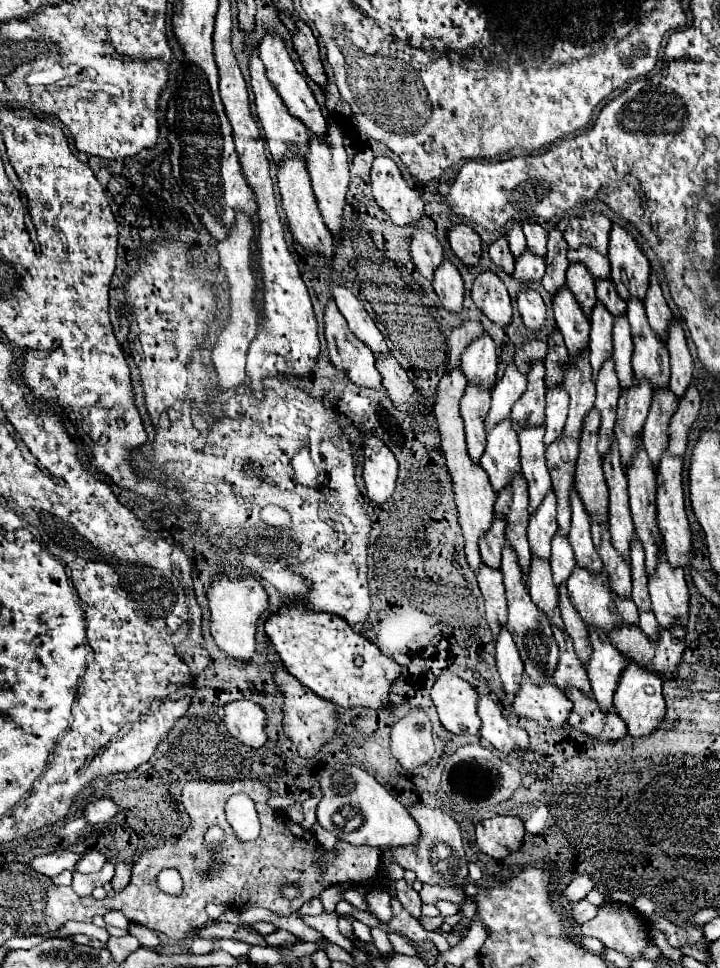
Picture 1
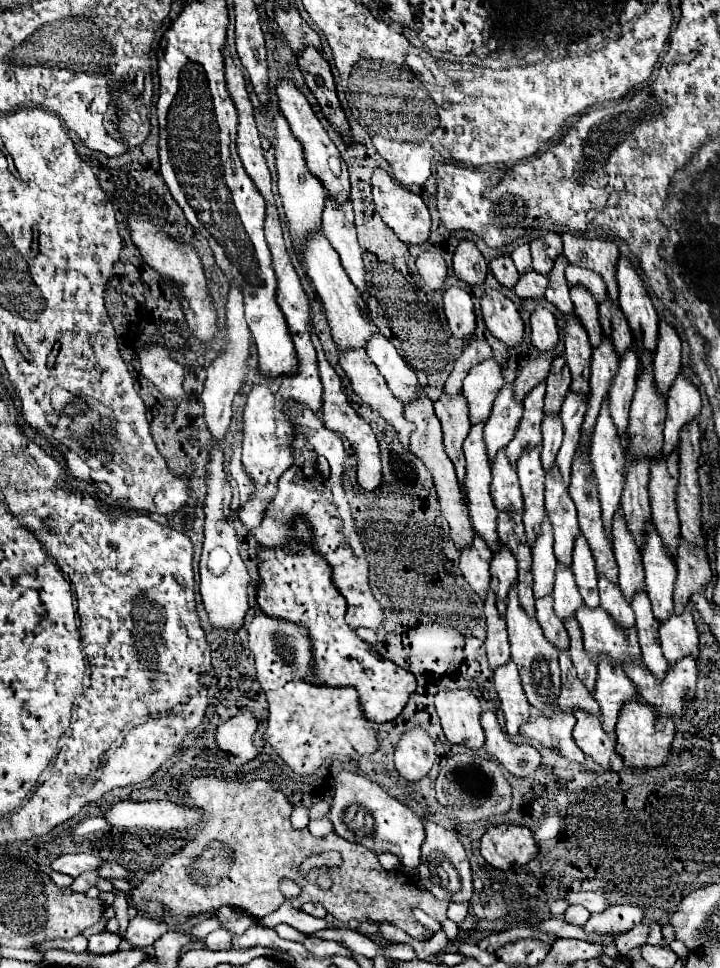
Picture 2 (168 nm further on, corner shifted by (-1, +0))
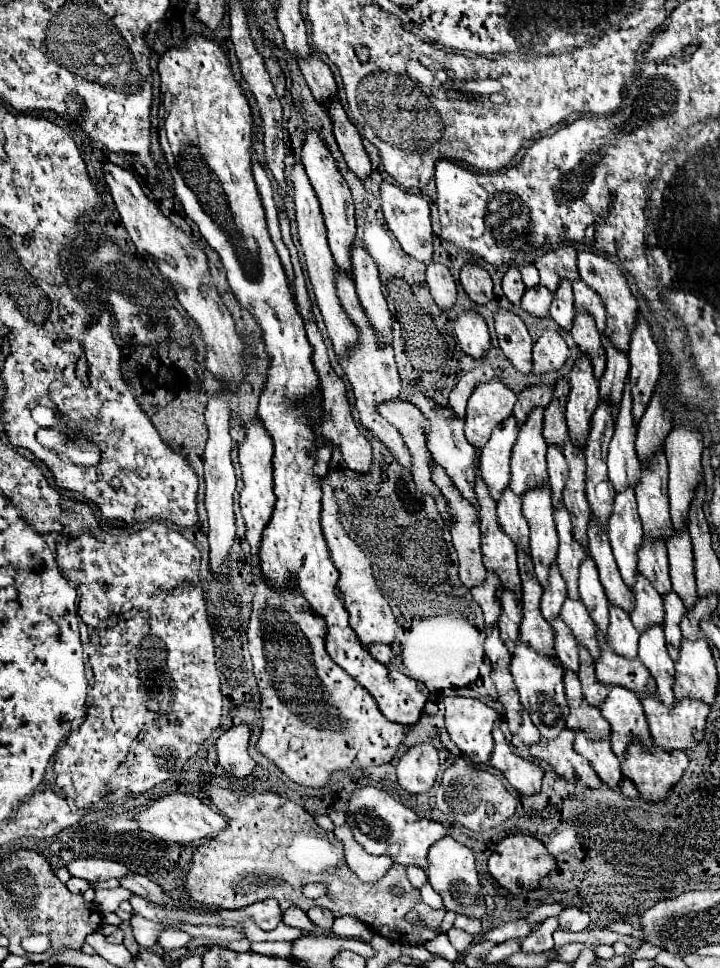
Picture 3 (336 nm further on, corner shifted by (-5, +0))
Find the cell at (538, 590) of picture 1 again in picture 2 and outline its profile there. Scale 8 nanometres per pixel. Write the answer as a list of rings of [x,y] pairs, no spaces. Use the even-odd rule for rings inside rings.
[[[545,595],[535,599],[535,607],[537,607],[537,621],[545,633],[545,637],[557,647],[557,649],[569,649],[569,635],[563,627],[563,621],[555,615],[553,611],[553,597]]]

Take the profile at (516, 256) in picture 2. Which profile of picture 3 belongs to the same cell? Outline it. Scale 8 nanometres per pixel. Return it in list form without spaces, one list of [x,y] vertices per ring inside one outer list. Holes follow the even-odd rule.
[[[535,265],[521,267],[519,271],[521,271],[521,275],[523,275],[523,283],[525,283],[525,287],[527,287],[527,289],[533,289],[533,287],[537,287],[537,285],[539,285],[539,273],[537,273]]]

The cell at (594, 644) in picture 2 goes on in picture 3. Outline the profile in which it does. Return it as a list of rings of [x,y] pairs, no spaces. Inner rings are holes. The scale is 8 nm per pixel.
[[[597,631],[597,639],[601,645],[601,657],[595,663],[595,673],[603,685],[625,685],[627,689],[633,689],[637,697],[641,697],[641,693],[655,693],[653,677],[639,659],[627,661],[625,657],[613,653],[601,631]]]

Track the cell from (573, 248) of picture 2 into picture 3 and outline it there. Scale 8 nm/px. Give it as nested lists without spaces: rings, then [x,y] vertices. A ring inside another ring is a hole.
[[[579,251],[577,265],[579,265],[581,279],[605,301],[605,311],[607,311],[607,329],[605,329],[605,335],[609,337],[609,341],[613,341],[615,349],[621,349],[623,353],[627,353],[633,329],[637,325],[637,301],[631,295],[629,285],[627,285],[623,273],[619,271],[619,267],[615,263],[607,261],[605,257],[595,255],[595,253],[585,253],[585,251]]]

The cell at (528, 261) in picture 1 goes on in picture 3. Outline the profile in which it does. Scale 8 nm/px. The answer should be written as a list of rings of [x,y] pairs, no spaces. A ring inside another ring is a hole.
[[[535,287],[535,289],[527,289],[523,299],[521,299],[521,309],[527,311],[529,315],[537,317],[537,319],[545,319],[549,315],[549,305],[551,305],[553,295],[549,293],[549,289],[545,287]]]

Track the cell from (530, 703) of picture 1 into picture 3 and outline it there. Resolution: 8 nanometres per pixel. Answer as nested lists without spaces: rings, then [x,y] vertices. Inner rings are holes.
[[[563,729],[557,739],[541,741],[539,745],[533,745],[529,753],[533,759],[545,761],[565,781],[579,781],[591,789],[599,789],[601,779],[591,769],[589,761],[575,753],[573,737],[575,733],[571,729]]]

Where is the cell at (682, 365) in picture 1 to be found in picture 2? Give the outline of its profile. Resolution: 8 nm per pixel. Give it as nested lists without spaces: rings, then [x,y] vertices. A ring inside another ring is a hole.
[[[679,373],[673,387],[667,393],[667,419],[665,419],[665,443],[663,453],[669,453],[679,445],[681,427],[697,417],[701,411],[701,397],[697,387]]]

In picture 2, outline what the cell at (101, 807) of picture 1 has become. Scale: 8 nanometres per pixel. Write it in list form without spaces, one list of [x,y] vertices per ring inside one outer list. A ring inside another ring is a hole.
[[[119,801],[103,817],[115,827],[137,827],[143,831],[181,831],[195,825],[201,819],[201,811],[171,801]]]

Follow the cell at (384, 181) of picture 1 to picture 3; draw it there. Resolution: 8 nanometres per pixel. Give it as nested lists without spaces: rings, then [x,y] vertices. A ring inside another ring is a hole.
[[[393,183],[381,185],[381,199],[383,199],[385,221],[387,221],[389,229],[393,231],[393,235],[397,237],[401,249],[407,255],[415,257],[417,261],[429,263],[431,255],[433,255],[433,231],[431,231],[431,221],[429,221],[429,203],[425,199],[421,199],[419,195],[399,189]]]

